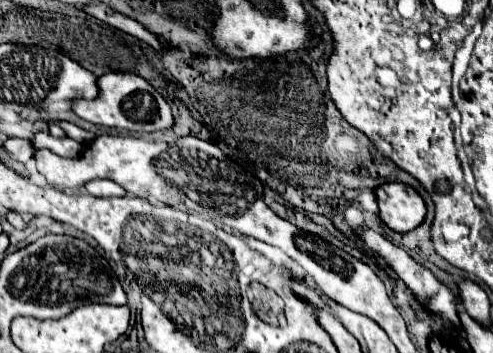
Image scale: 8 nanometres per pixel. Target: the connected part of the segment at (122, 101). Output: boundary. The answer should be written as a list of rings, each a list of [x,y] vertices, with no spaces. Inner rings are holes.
[[[111,71],[99,77],[99,89],[101,89],[101,95],[91,101],[73,101],[73,111],[89,123],[129,129],[129,131],[147,131],[147,133],[167,131],[175,125],[175,117],[171,113],[169,103],[149,81],[145,81],[137,73]]]

